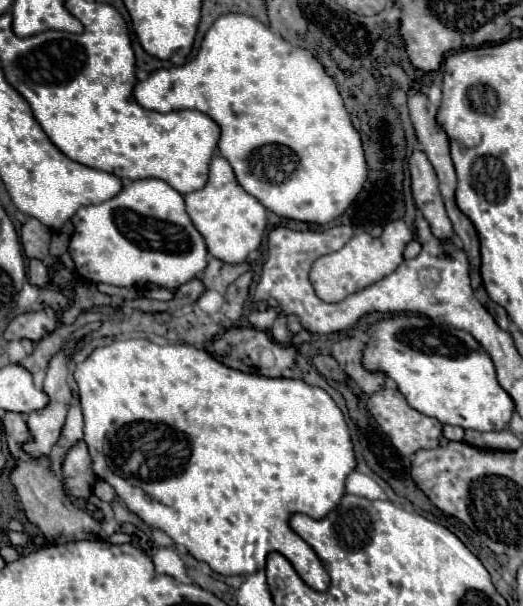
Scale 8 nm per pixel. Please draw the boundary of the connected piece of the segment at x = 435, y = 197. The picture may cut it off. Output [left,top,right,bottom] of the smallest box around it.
[409,150,455,242]

